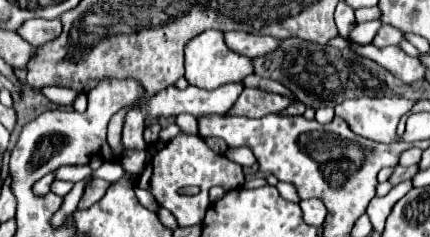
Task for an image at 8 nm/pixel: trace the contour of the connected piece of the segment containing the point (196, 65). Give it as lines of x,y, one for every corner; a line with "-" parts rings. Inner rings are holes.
208,30
206,34
200,34
186,46
186,74
184,78
198,88
218,88
228,82
240,82
246,76
254,72
252,58
242,56
234,50
230,50
224,42
224,32
220,30

